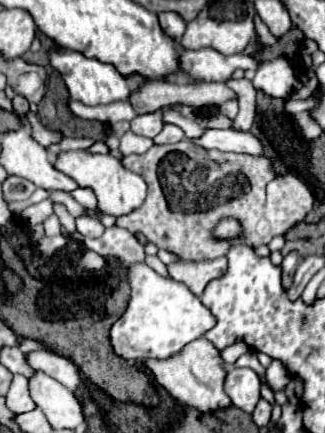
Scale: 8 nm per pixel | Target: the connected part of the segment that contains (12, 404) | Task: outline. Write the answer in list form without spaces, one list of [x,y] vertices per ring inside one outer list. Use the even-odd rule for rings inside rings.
[[[14,375],[14,381],[6,395],[6,407],[12,413],[26,413],[36,407],[36,403],[28,393],[28,379],[24,375]]]

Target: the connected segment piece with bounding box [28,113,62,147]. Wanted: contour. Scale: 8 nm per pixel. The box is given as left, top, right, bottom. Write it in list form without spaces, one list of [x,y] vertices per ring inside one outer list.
[[[28,113],[28,123],[32,125],[34,139],[36,139],[40,145],[44,145],[44,147],[48,147],[50,143],[56,143],[56,141],[60,141],[60,139],[62,139],[62,135],[60,135],[60,133],[46,129],[46,127],[40,123],[40,117],[38,117],[36,113]]]

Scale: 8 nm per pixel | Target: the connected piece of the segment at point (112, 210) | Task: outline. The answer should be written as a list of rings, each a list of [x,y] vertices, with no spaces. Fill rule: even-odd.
[[[64,151],[58,153],[54,167],[72,177],[80,187],[92,187],[98,197],[98,209],[106,215],[128,215],[138,209],[146,199],[146,183],[140,175],[124,169],[124,165],[112,155],[92,155],[88,151]]]

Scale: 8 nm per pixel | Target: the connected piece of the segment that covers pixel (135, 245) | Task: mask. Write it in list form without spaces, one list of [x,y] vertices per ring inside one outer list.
[[[120,227],[106,229],[102,237],[84,239],[82,243],[86,249],[92,249],[104,257],[114,257],[122,265],[144,261],[144,247],[138,243],[138,239],[132,233],[128,233],[126,229],[120,229]]]

